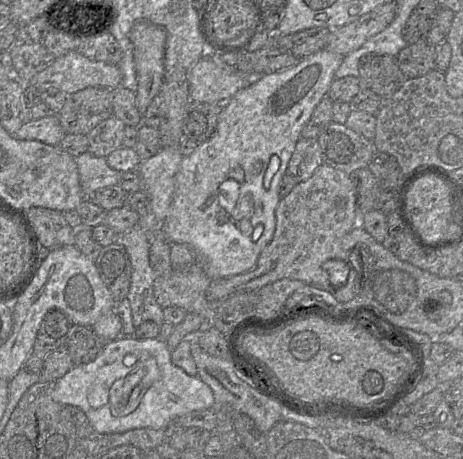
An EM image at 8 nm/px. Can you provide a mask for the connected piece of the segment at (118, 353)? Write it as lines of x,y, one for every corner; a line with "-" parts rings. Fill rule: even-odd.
120,336
106,341
96,359
88,364
77,365
52,384
51,397
61,405
80,408
91,426
100,433
123,433
137,428
166,429
184,414
215,407
211,387
198,376
190,376
171,361
172,350
160,338
138,339

